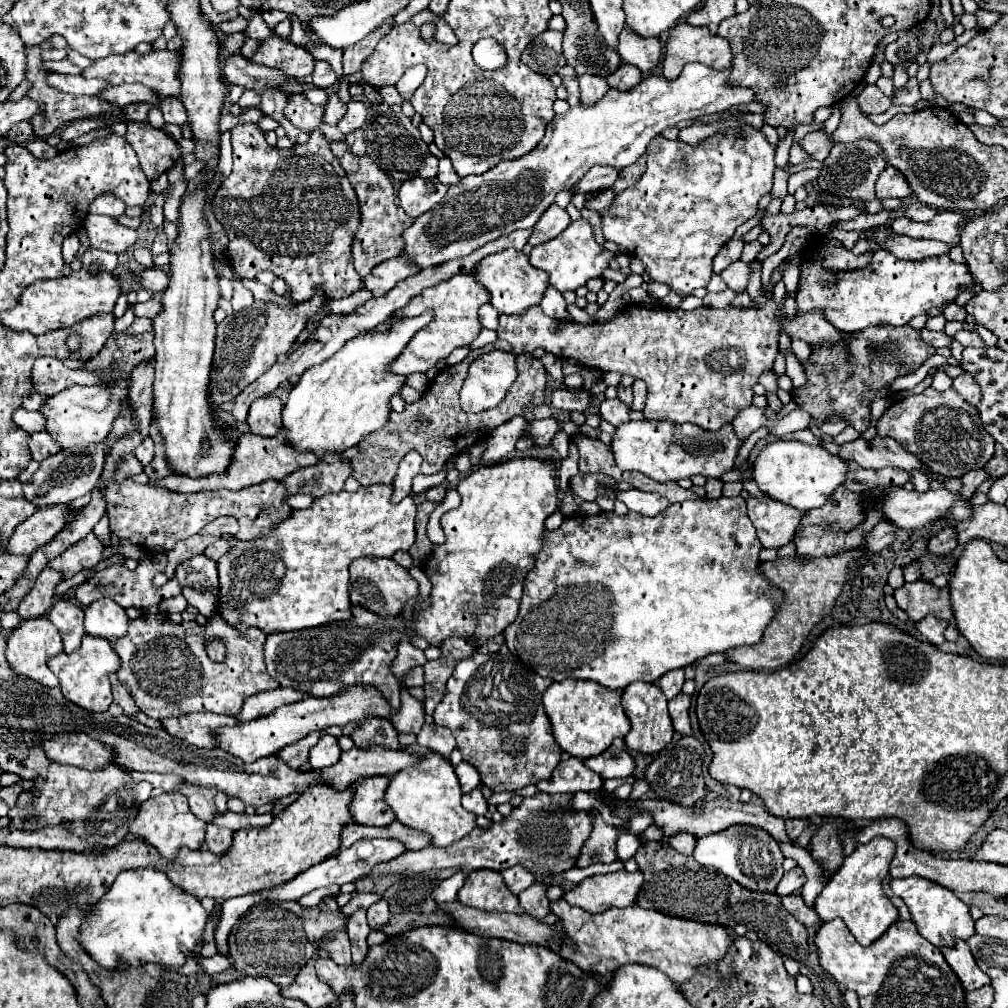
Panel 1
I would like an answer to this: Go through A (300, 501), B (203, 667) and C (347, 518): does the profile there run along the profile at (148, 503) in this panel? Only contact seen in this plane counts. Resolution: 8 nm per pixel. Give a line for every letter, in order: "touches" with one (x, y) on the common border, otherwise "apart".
A: touches (287, 503)
B: apart
C: touches (264, 533)

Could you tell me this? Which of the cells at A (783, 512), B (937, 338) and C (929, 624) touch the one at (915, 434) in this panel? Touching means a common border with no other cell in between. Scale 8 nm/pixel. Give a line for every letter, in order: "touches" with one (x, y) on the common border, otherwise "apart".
A: apart
B: apart
C: apart

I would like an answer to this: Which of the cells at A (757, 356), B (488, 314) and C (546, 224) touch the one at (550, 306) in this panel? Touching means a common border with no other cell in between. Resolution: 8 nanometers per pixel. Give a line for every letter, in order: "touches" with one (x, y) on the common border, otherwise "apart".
A: touches (551, 316)
B: apart
C: apart

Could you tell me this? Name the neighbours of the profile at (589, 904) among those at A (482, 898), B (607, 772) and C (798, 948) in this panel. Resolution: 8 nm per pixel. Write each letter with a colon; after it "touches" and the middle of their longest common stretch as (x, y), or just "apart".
A: apart
B: apart
C: touches (641, 886)

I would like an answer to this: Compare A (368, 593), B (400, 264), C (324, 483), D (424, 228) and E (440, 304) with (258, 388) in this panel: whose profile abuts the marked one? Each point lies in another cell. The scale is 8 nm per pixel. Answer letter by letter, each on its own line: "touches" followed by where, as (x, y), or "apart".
A: apart
B: touches (395, 284)
C: apart
D: touches (475, 249)
E: touches (428, 287)

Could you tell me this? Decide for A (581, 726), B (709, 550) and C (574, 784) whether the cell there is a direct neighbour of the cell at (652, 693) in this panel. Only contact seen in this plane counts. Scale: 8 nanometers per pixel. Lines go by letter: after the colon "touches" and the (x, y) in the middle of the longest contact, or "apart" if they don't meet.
A: touches (625, 715)
B: touches (638, 680)
C: apart

